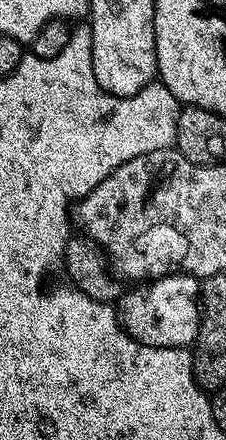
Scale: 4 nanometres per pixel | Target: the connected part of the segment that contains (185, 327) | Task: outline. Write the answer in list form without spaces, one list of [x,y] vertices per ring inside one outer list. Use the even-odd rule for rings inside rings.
[[[177,274],[164,275],[162,278],[147,282],[145,285],[135,286],[138,287],[135,291],[127,290],[120,300],[122,328],[137,343],[143,343],[149,347],[189,348],[198,332],[198,320],[200,318],[199,286],[199,280],[195,276]]]

